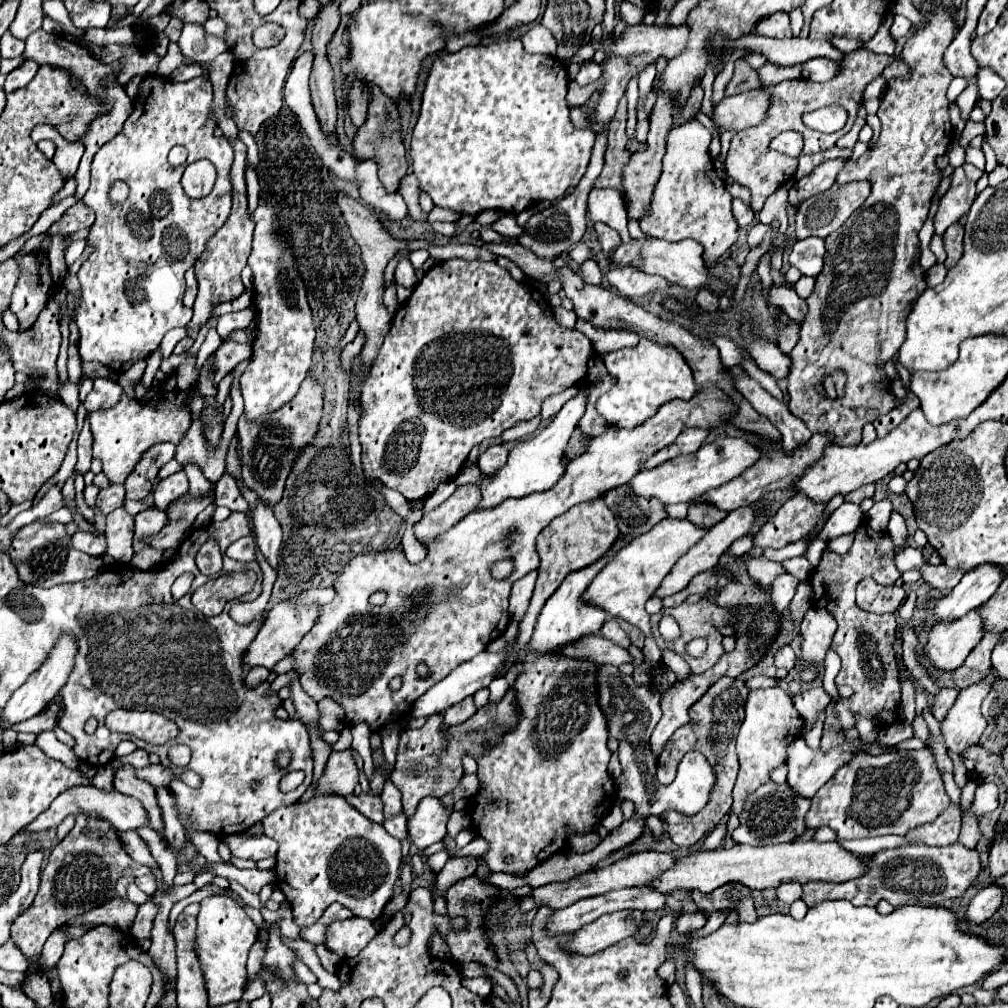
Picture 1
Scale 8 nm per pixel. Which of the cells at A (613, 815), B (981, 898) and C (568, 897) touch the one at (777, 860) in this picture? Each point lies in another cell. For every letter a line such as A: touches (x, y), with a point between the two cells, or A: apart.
A: apart
B: apart
C: touches (661, 870)

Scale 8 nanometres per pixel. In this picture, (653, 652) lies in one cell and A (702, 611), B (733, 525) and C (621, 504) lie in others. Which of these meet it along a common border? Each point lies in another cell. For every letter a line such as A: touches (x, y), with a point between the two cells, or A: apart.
A: touches (653, 635)
B: touches (677, 560)
C: touches (648, 530)

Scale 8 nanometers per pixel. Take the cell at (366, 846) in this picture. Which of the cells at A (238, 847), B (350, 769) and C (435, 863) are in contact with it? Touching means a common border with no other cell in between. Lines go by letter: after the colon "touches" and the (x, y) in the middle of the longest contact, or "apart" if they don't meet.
A: touches (275, 840)
B: touches (331, 795)
C: apart

